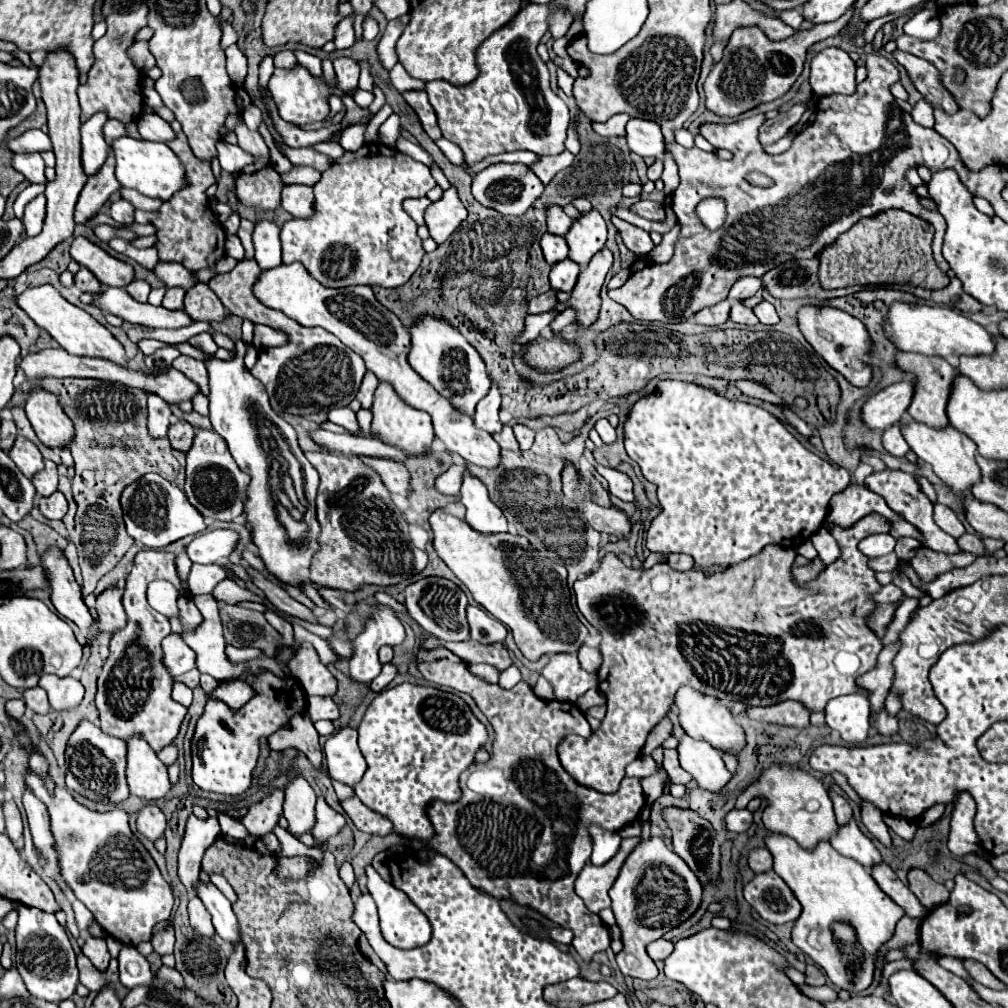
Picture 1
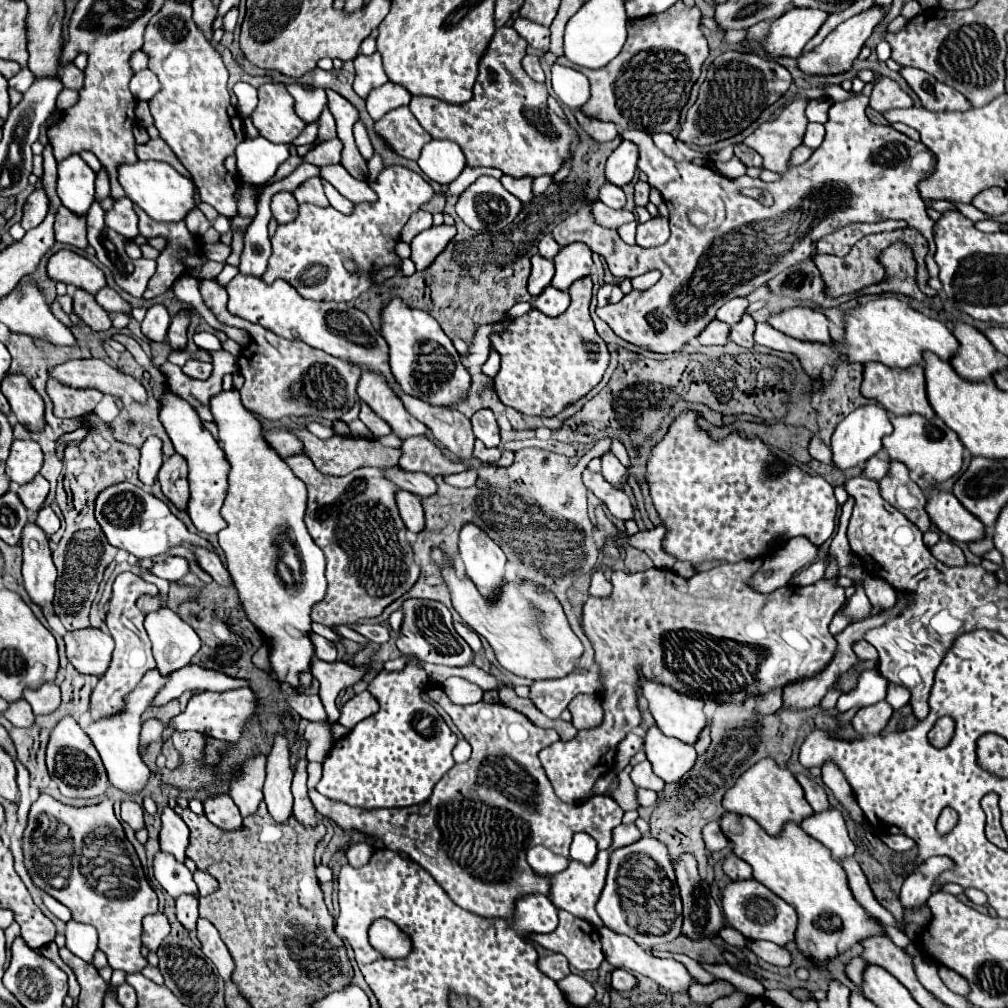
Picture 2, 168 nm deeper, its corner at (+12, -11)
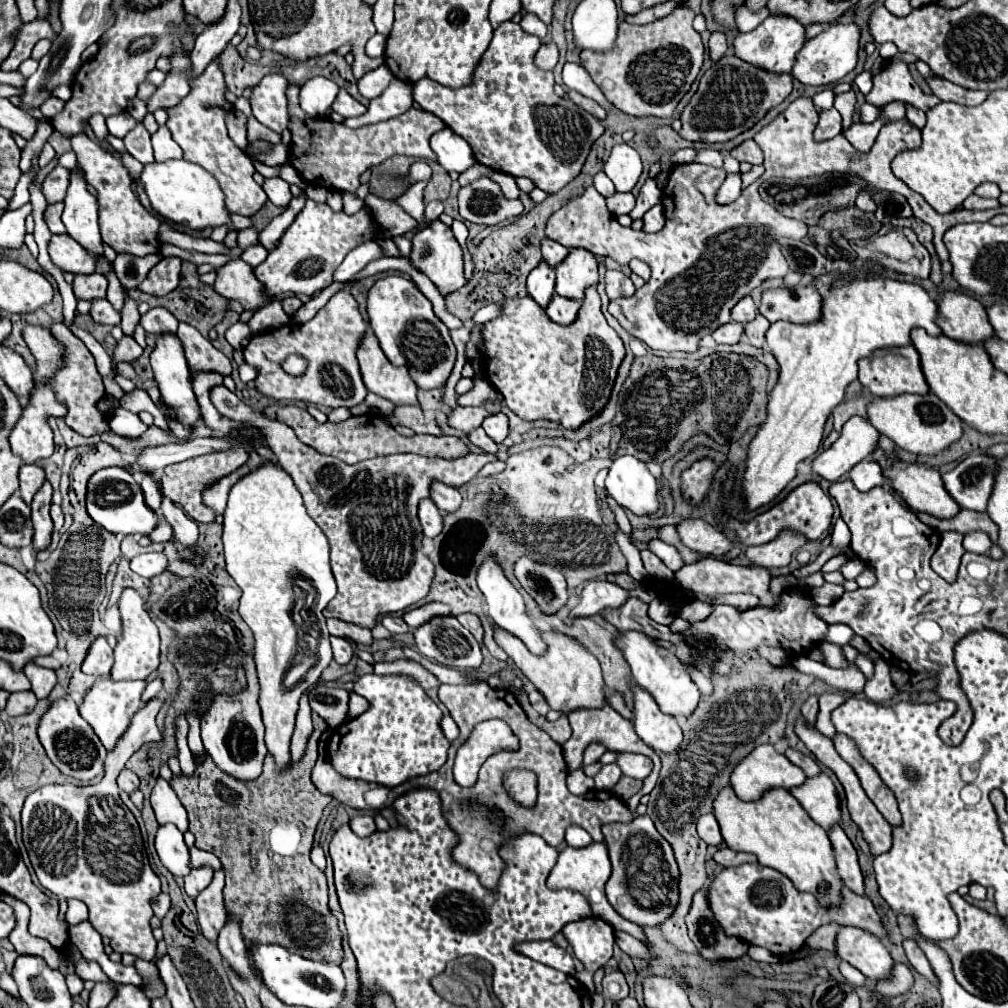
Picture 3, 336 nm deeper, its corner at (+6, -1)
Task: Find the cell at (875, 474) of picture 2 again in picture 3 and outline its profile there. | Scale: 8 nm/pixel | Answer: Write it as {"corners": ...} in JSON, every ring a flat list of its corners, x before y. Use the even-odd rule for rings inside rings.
{"corners":[[866,458,864,462,860,462,858,466,854,466,850,470,850,478,854,482,854,486,858,486,858,490,870,490,874,486,884,484,884,474,882,474,882,466,878,462,874,462,872,458]]}

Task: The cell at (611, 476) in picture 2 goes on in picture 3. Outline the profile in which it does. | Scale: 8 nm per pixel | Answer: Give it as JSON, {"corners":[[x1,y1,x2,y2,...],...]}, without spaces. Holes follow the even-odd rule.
{"corners":[[618,456,606,478,608,494,634,514,652,514,658,510,656,478,634,456]]}

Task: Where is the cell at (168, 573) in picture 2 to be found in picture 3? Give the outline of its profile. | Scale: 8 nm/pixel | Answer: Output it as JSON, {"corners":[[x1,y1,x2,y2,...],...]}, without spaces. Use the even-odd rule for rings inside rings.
{"corners":[[150,552,150,554,140,554,136,558,130,560,130,568,146,578,154,578,162,572,168,570,168,560,164,554,160,552]]}

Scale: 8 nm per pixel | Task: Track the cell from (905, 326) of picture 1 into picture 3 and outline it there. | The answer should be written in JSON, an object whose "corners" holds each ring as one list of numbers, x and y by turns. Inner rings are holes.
{"corners":[[850,278,848,282,838,282,830,288,830,296,824,298,822,304,822,320,814,324,790,324,790,322,774,322,766,332,766,342,780,364,780,378,774,390,770,392,768,402,768,418,756,432,754,440,750,442,748,462,746,462,746,476,742,480,744,494,748,500,748,508,754,510,762,504,774,500,784,486,796,476,796,466,804,458,812,456,822,440,822,430,828,414,834,406,844,400,846,386,856,378,856,364,860,358,872,354,878,348,892,348,892,346,908,346,910,332,914,328,924,328,930,336,942,336,942,328,936,324,938,320,938,306,928,296,928,292,912,282,898,282,888,278]]}

